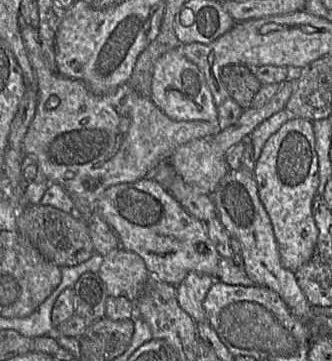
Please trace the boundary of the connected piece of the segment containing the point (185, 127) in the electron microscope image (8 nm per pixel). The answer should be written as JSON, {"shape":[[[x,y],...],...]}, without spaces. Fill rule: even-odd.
{"shape":[[[21,16],[19,17],[19,26],[20,26],[20,30],[21,30],[21,37],[24,41],[24,44],[26,46],[26,49],[27,49],[27,52],[28,52],[28,55],[29,55],[29,58],[31,60],[33,69],[35,71],[36,77],[37,77],[37,88],[38,88],[38,104],[37,104],[37,108],[36,108],[34,118],[33,118],[31,124],[29,125],[28,131],[27,131],[25,137],[24,137],[24,140],[23,140],[23,154],[33,157],[37,161],[37,163],[39,164],[43,174],[45,175],[45,177],[47,178],[49,183],[57,183],[57,184],[61,185],[69,193],[71,198],[72,197],[78,197],[82,201],[85,201],[87,204],[95,206],[95,204],[98,202],[98,200],[100,199],[102,194],[109,187],[117,185],[117,184],[121,184],[121,183],[134,183],[134,182],[136,182],[140,179],[148,177],[152,174],[152,172],[154,171],[154,169],[157,167],[157,165],[159,163],[161,163],[163,161],[166,161],[166,160],[170,160],[170,157],[173,155],[175,150],[177,148],[179,148],[180,146],[182,146],[182,145],[184,145],[188,142],[191,142],[193,140],[196,140],[196,139],[211,138],[214,135],[216,135],[218,132],[220,132],[218,124],[211,124],[211,123],[208,123],[208,122],[205,122],[205,121],[175,121],[175,120],[172,120],[172,119],[168,118],[158,107],[155,106],[155,104],[150,100],[150,98],[146,98],[146,97],[140,95],[139,93],[137,93],[133,89],[133,87],[131,87],[129,85],[129,83],[121,85],[116,90],[114,90],[113,92],[111,92],[110,94],[107,94],[107,95],[96,95],[96,94],[94,94],[93,92],[90,91],[90,89],[82,81],[75,80],[75,79],[69,79],[69,78],[66,78],[66,77],[60,75],[56,70],[56,60],[55,60],[55,68],[50,67],[50,64],[48,63],[48,61],[46,60],[46,58],[44,57],[44,55],[42,53],[41,44],[40,44],[40,40],[39,40],[39,36],[38,36],[38,30],[36,28],[34,28],[33,26],[26,24],[23,21],[23,19],[21,18]]]}

